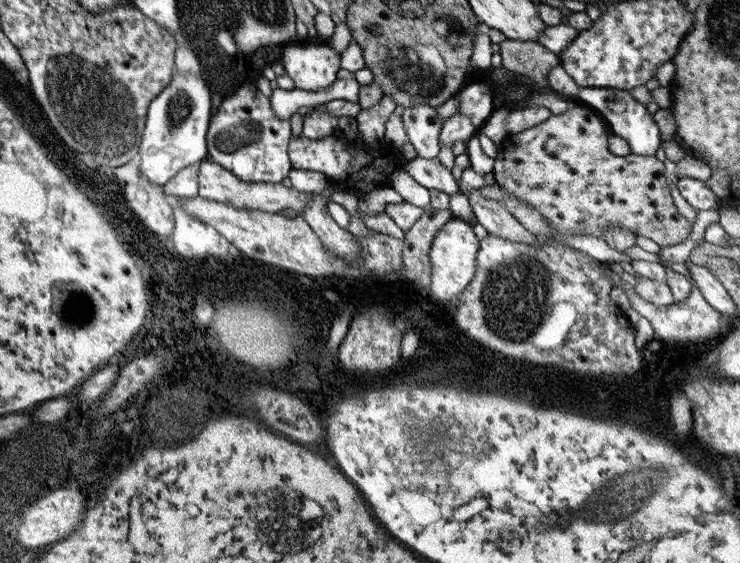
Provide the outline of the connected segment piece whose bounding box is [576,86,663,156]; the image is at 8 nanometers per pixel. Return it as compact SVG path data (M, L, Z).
M580 86L576 94L579 100L586 104L587 108L591 108L597 112L604 120L610 133L620 136L628 142L631 152L637 155L658 156L662 152L661 134L653 119L648 113L646 105L638 102L630 91L617 88L592 88L588 86Z

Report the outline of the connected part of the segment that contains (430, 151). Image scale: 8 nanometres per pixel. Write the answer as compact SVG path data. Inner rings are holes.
M430 105L411 106L404 109L401 119L408 140L417 154L422 158L437 158L442 125L439 109Z

